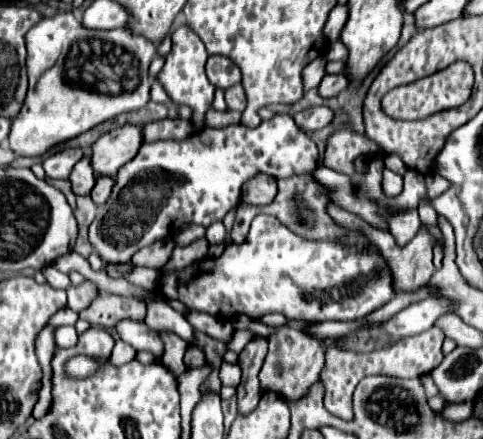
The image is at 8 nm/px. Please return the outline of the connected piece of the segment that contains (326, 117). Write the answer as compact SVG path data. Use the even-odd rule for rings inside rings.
M312 106L312 108L306 108L298 114L294 114L294 122L300 130L304 132L314 132L314 130L320 130L324 128L326 124L330 124L332 120L332 110L326 108L326 106ZM324 108L324 110L320 110Z

